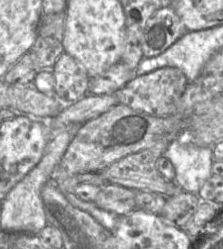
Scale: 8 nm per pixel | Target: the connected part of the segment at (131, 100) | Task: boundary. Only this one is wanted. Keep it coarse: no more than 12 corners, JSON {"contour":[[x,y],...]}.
{"contour":[[175,67],[134,76],[114,95],[151,116],[179,109],[187,78]]}

